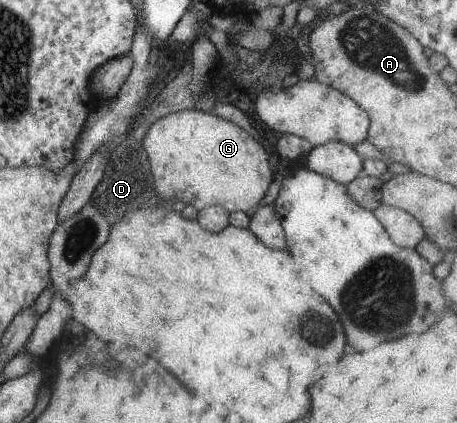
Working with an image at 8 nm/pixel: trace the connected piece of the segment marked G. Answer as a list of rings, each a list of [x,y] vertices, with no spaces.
[[[184,109],[158,119],[148,129],[143,143],[150,157],[156,195],[162,195],[166,199],[179,199],[186,205],[195,207],[198,212],[206,206],[222,206],[228,213],[247,213],[251,209],[257,209],[273,180],[270,159],[264,147],[244,129],[207,109]]]

